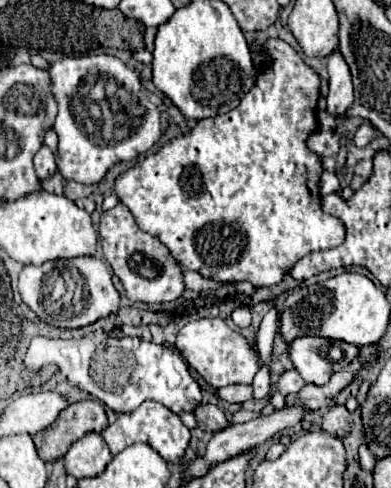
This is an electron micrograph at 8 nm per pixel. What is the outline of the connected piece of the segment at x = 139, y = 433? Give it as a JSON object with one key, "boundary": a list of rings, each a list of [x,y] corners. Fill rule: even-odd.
{"boundary":[[[143,402],[135,412],[119,414],[117,420],[103,430],[103,438],[105,438],[111,454],[121,452],[123,448],[127,448],[135,442],[147,440],[149,446],[155,448],[167,462],[179,462],[189,444],[189,428],[181,422],[181,418],[177,414],[173,414],[169,408],[163,408],[163,404]]]}

